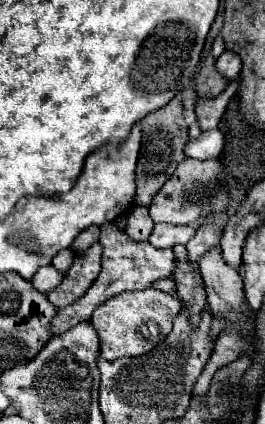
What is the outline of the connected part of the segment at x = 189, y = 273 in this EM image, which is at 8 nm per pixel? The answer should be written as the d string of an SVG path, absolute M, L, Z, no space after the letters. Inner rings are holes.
M176 245L174 253L176 253L176 259L178 259L178 269L176 269L176 275L174 275L176 297L184 305L190 303L192 319L198 321L200 319L200 311L206 307L206 293L204 293L202 277L186 261L188 255L186 255L186 247L184 245Z

